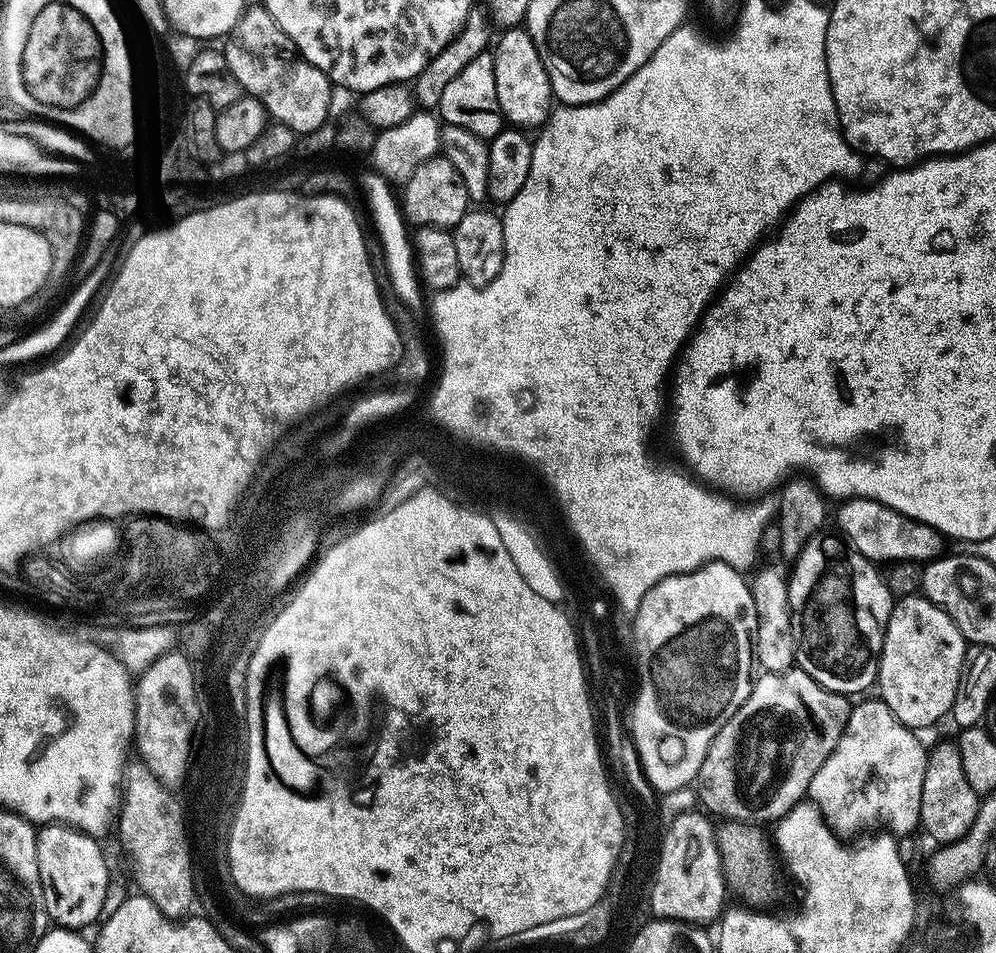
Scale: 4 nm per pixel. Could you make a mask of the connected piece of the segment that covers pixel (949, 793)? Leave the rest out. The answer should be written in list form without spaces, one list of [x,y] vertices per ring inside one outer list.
[[[944,740],[929,751],[925,778],[922,782],[921,829],[939,845],[950,844],[964,837],[980,809],[980,796],[970,786],[962,769],[962,758],[955,743]]]

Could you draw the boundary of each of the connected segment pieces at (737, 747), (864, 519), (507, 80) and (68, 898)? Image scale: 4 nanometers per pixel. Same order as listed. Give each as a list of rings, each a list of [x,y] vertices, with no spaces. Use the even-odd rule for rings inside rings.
[[[805,672],[757,675],[746,702],[714,734],[710,750],[702,758],[694,789],[703,807],[713,817],[780,821],[807,797],[808,783],[818,774],[818,766],[830,758],[842,738],[849,711],[849,697],[826,690]]]
[[[856,498],[843,501],[839,507],[837,512],[835,509],[834,520],[836,516],[836,524],[841,528],[839,531],[842,533],[843,539],[870,561],[915,560],[927,562],[936,559],[937,556],[945,555],[946,537],[943,533],[882,502]]]
[[[520,26],[509,28],[500,41],[495,41],[492,61],[494,62],[494,82],[498,82],[498,102],[509,125],[520,130],[539,129],[548,119],[553,107],[552,83],[542,66],[538,46],[530,34]]]
[[[53,822],[37,831],[38,878],[42,882],[44,908],[53,925],[84,930],[87,924],[95,925],[101,919],[100,911],[108,900],[108,860],[100,843],[97,837],[66,824]]]

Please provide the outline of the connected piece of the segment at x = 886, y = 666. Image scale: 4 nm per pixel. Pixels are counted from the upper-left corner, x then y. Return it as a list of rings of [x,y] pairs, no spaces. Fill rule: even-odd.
[[[923,594],[899,597],[892,605],[892,613],[884,631],[884,645],[882,646],[882,654],[880,655],[880,675],[878,677],[878,689],[880,688],[880,692],[878,692],[879,699],[883,700],[885,706],[892,711],[894,718],[898,718],[898,722],[902,722],[907,728],[915,730],[920,727],[936,725],[940,718],[952,711],[954,694],[958,694],[958,682],[962,674],[965,651],[966,641],[962,633],[958,630],[958,626],[954,626],[952,619],[941,608],[934,606],[934,602],[927,600]]]

